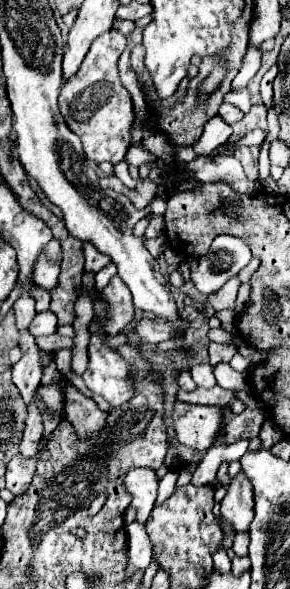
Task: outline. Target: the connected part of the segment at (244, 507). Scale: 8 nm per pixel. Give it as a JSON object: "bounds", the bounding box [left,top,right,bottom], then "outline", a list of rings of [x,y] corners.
{"bounds":[220,470,254,532],"outline":[[[240,470],[236,478],[228,484],[228,492],[220,504],[222,516],[236,528],[236,532],[246,532],[248,524],[254,516],[254,496],[252,496],[252,484],[248,484],[248,478]]]}

